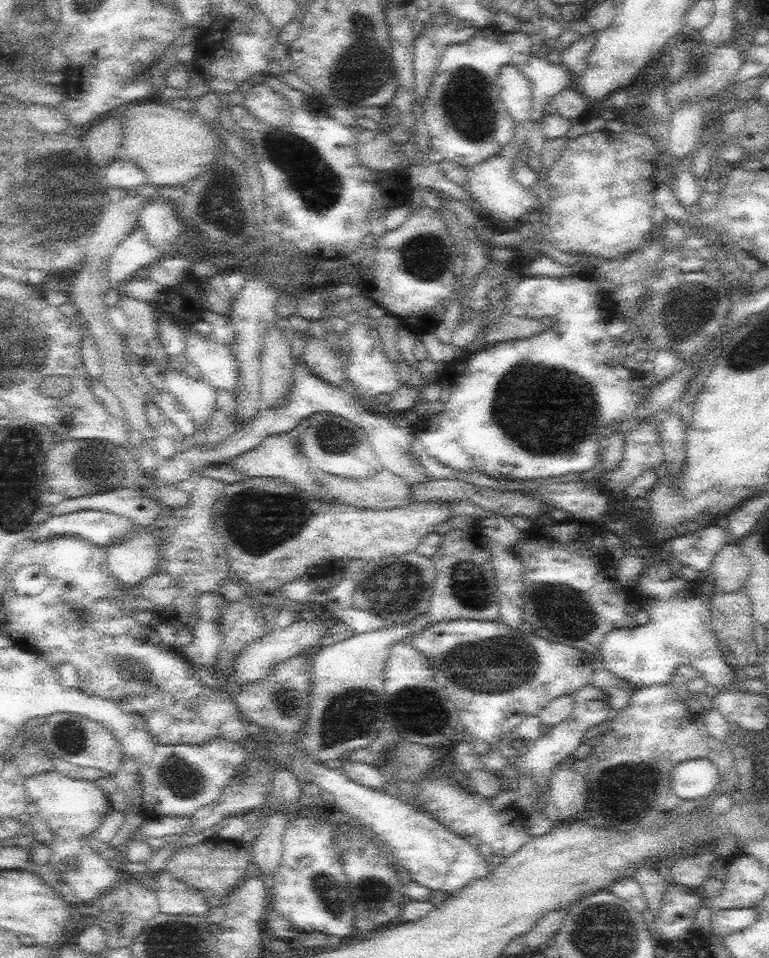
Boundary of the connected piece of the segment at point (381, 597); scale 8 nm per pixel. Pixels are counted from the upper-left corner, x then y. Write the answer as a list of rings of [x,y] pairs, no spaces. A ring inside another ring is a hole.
[[[417,551],[402,556],[386,556],[379,561],[370,561],[355,575],[354,604],[361,609],[381,616],[386,624],[411,623],[428,612],[432,587],[437,578],[435,564]]]

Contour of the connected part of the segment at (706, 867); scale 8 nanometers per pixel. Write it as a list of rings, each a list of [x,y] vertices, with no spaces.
[[[714,851],[696,855],[688,855],[682,859],[669,861],[670,876],[674,882],[690,889],[700,890],[706,880],[710,878],[710,866],[719,858]]]

